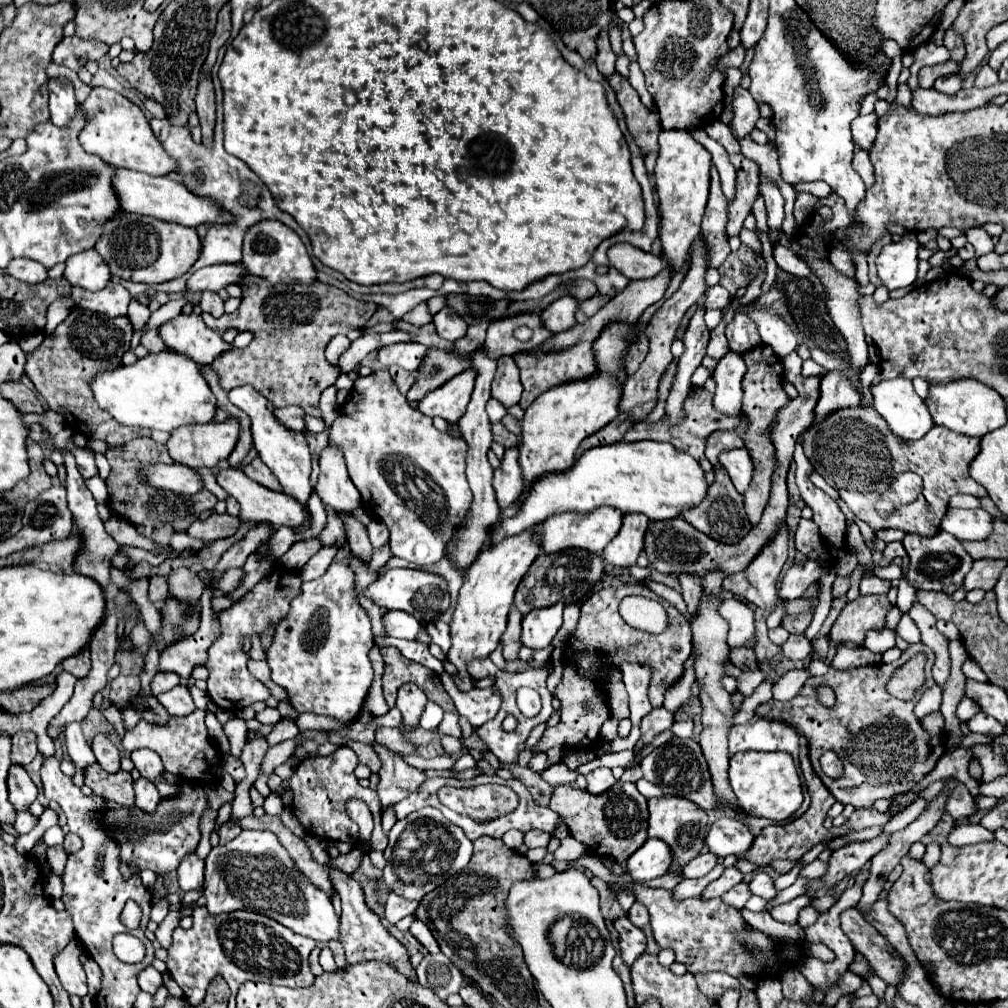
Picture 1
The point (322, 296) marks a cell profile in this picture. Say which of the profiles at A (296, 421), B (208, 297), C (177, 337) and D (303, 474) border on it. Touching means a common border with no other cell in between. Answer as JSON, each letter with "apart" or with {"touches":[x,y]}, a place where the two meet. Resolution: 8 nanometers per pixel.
{"A":{"touches":[292,404]},"B":{"touches":[212,315]},"C":{"touches":[208,326]},"D":{"touches":[253,387]}}

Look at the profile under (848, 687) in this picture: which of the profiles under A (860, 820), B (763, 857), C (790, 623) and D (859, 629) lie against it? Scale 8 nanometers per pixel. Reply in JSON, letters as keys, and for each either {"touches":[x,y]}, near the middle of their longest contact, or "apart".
{"A":{"touches":[864,807]},"B":{"touches":[816,771]},"C":"apart","D":"apart"}

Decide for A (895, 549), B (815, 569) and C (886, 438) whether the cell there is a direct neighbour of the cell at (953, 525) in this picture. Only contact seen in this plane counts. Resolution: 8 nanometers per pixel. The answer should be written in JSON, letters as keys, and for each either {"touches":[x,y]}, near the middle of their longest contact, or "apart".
{"A":"apart","B":"apart","C":{"touches":[941,519]}}

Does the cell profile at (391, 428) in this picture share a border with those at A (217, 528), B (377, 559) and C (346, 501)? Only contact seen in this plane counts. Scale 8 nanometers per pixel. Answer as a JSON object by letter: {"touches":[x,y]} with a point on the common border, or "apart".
{"A":"apart","B":{"touches":[390,549]},"C":{"touches":[348,471]}}

